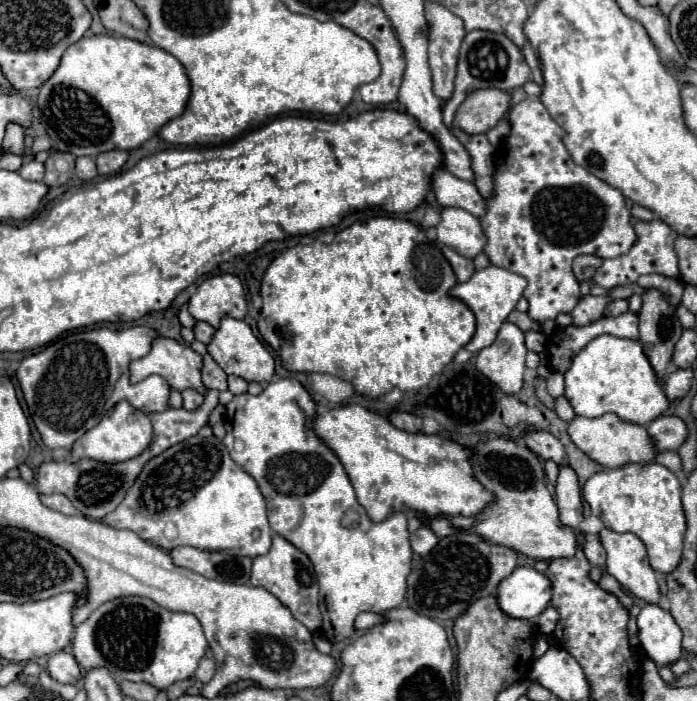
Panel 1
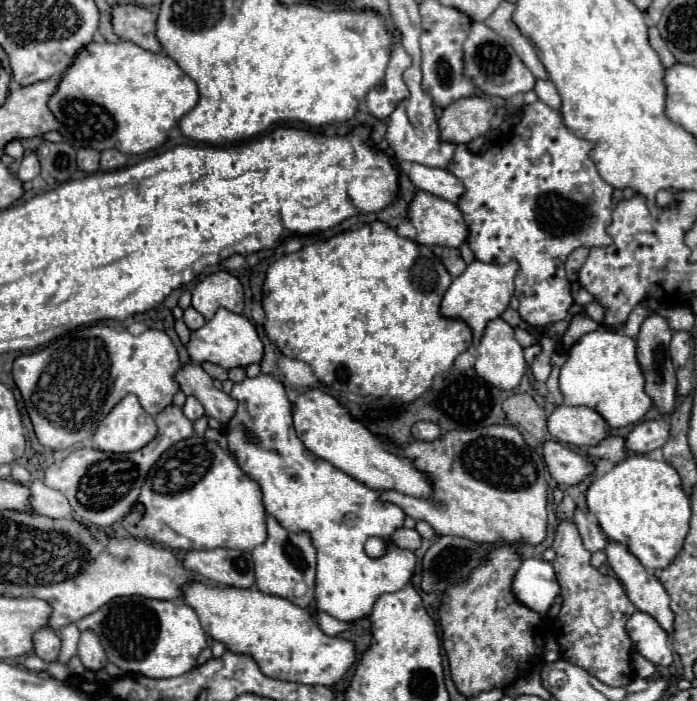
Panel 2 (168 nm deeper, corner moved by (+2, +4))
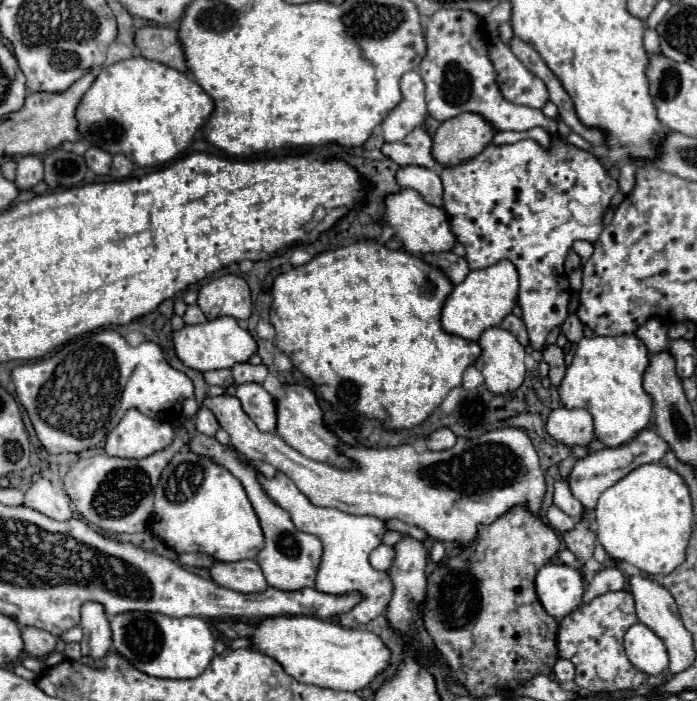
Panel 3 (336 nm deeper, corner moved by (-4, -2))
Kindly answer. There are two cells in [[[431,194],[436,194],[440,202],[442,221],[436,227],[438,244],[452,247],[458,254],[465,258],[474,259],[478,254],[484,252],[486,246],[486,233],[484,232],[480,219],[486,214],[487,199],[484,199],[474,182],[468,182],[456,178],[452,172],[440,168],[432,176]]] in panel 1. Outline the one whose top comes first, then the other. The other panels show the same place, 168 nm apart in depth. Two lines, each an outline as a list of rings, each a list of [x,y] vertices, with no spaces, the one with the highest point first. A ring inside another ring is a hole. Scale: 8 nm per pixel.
[[[440,168],[432,176],[431,194],[436,194],[440,208],[461,208],[476,218],[486,214],[487,199],[484,199],[474,182],[456,178],[452,172]]]
[[[440,208],[442,221],[436,227],[438,244],[452,247],[458,254],[465,258],[474,259],[478,254],[484,252],[486,246],[486,233],[484,232],[480,219],[476,218],[461,208]]]

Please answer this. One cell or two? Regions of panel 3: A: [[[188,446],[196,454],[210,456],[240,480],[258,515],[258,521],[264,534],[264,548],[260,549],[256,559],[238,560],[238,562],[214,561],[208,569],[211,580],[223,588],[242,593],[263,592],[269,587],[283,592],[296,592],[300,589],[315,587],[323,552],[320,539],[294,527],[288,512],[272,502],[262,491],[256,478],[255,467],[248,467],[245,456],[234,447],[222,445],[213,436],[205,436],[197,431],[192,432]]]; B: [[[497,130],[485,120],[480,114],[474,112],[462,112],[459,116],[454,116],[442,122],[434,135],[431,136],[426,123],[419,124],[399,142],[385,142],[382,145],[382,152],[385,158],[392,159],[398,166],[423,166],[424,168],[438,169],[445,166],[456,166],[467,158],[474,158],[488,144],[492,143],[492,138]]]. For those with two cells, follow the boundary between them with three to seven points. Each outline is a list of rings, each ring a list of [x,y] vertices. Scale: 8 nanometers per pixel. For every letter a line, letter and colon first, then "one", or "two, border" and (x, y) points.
A: two, border (256, 559), (264, 581), (269, 586)
B: two, border (433, 136), (431, 155), (440, 167)

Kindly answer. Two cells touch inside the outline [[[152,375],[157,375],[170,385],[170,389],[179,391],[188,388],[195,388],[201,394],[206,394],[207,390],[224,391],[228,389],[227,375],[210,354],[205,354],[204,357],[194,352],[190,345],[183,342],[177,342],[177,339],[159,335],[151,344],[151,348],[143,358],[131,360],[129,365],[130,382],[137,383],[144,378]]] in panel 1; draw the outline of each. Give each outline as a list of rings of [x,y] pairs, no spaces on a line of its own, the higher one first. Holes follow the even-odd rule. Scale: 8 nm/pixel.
[[[159,335],[152,342],[151,348],[146,356],[131,360],[129,365],[130,382],[141,382],[148,376],[157,375],[168,382],[170,389],[183,391],[188,388],[195,388],[198,392],[205,395],[207,389],[204,388],[201,382],[202,358],[203,356],[194,352],[194,350],[190,348],[190,345],[177,342],[177,339],[172,339],[171,337]]]
[[[210,354],[202,358],[201,382],[207,390],[224,391],[228,389],[227,375]]]

